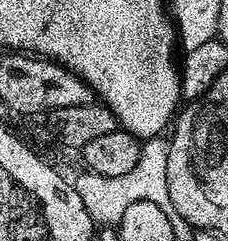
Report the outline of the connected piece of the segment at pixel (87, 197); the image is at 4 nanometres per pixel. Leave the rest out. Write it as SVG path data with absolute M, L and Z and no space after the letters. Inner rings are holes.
M164 136L147 139L141 145L138 164L130 168L130 172L122 176L98 176L91 172L83 172L73 179L75 192L82 199L82 205L96 224L116 224L120 217L135 202L149 202L159 206L170 207L170 188L166 188L166 156L169 139ZM105 201L105 202L104 202ZM95 202L104 202L104 206L95 206Z

